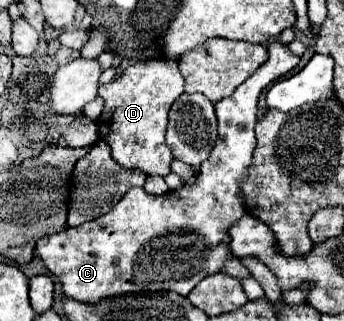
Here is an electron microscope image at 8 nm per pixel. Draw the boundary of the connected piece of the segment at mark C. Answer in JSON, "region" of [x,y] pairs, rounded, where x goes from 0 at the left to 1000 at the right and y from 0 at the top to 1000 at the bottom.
{"region":[[[788,131],[776,156],[776,193],[759,199],[683,293],[625,324],[637,430],[608,498],[584,511],[567,573],[538,573],[532,592],[468,611],[387,586],[317,667],[108,748],[108,798],[119,798],[142,847],[177,872],[195,928],[282,947],[299,928],[387,910],[503,903],[544,922],[596,860],[642,841],[642,816],[672,798],[660,717],[712,667],[695,561],[712,555],[741,467],[747,305],[776,262],[869,199],[869,174],[858,174],[834,137]]]}

